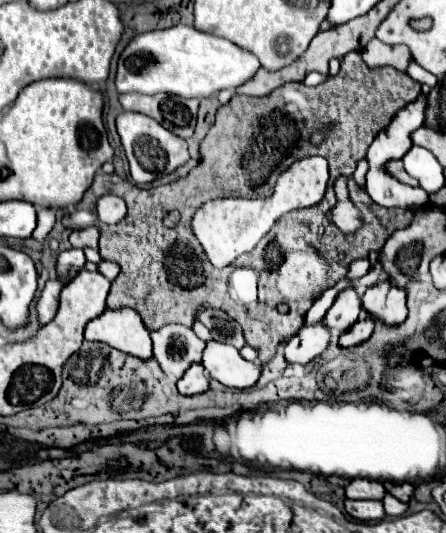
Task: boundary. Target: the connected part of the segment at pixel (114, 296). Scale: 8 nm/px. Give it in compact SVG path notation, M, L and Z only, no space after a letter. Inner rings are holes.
M350 52L344 56L344 60L340 64L340 72L336 76L328 78L326 82L314 86L314 88L310 88L302 82L290 82L290 84L276 88L272 94L268 94L264 98L236 94L236 98L232 98L228 104L222 104L216 112L216 122L208 130L206 138L200 142L198 166L192 168L192 172L186 178L180 178L180 180L166 184L166 186L142 190L142 188L134 186L132 182L116 176L116 174L98 172L92 186L86 190L82 200L74 206L75 211L68 218L64 218L64 224L70 226L71 230L80 230L80 228L95 225L97 223L95 205L98 198L102 194L122 196L126 206L128 206L126 218L116 226L106 226L106 224L100 226L100 256L102 256L102 260L116 262L122 268L118 278L112 282L106 306L108 308L134 308L142 316L144 326L148 330L158 330L158 328L172 324L172 322L192 328L192 324L198 318L198 312L202 312L204 308L220 308L220 310L228 312L236 322L242 324L246 342L258 350L258 360L262 364L266 364L274 356L276 348L302 328L304 314L314 304L314 300L320 298L320 292L324 292L324 290L332 288L336 282L340 282L348 274L346 270L354 260L368 258L368 254L372 250L378 252L394 230L404 228L408 222L414 220L414 210L402 210L402 208L398 208L398 212L386 210L386 208L374 204L372 198L364 192L364 188L356 186L352 180L348 182L350 198L360 208L364 226L354 236L344 236L326 218L326 214L336 202L334 190L332 190L336 176L352 174L356 170L356 164L366 156L366 150L372 144L372 140L376 138L376 134L392 122L392 118L396 116L396 112L400 108L414 102L418 96L420 96L420 84L414 82L408 74L398 72L398 70L388 68L388 66L372 70L364 64L364 60L360 58L360 52ZM330 122L338 122L338 124L332 126L324 144L320 144L320 148L310 146L308 138L310 138L312 130L324 128ZM312 154L324 156L330 164L330 182L328 182L328 190L326 190L326 196L322 198L322 202L316 206L304 208L304 210L290 210L290 212L282 214L282 218L276 221L270 232L260 240L260 244L257 244L251 252L239 256L226 268L212 268L202 246L196 244L196 238L190 230L190 218L192 218L194 210L198 206L202 206L206 200L212 200L218 196L252 196L256 190L254 180L266 180L266 186L268 186L268 184L272 184L270 178L274 174L280 174L282 170L286 170L288 164L292 164L294 160L300 160L300 158L306 158ZM170 210L178 210L182 214L178 226L174 226L174 228L166 228L162 224L162 216L168 214ZM272 242L276 242L280 246L280 252L278 252L280 258L278 258L278 262L272 262L272 260L265 262L265 248L270 246ZM278 304L288 304L288 312L278 312Z

